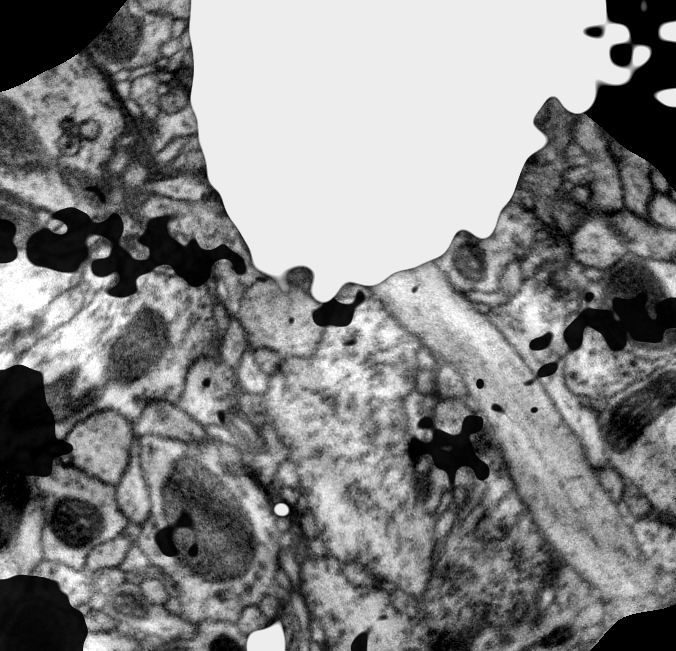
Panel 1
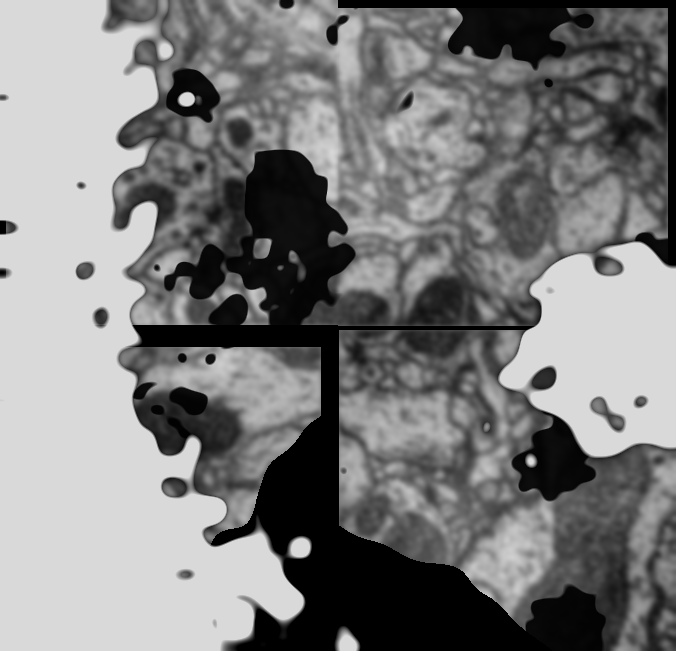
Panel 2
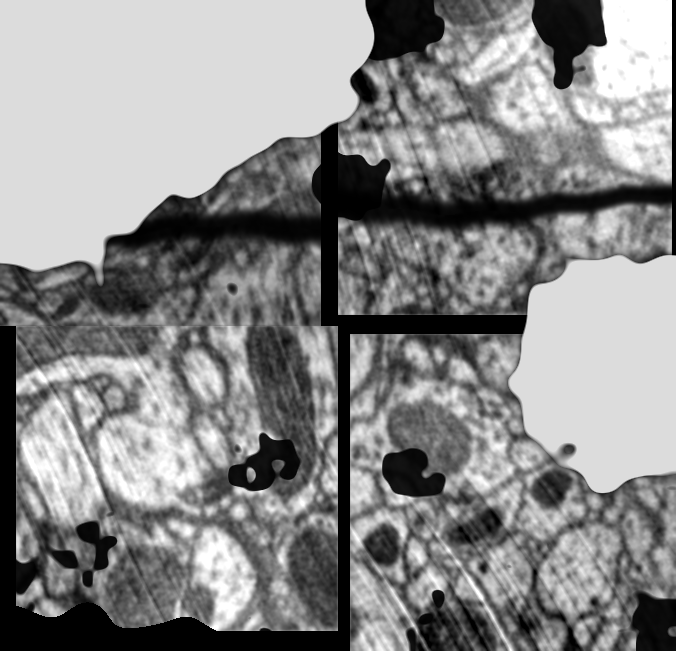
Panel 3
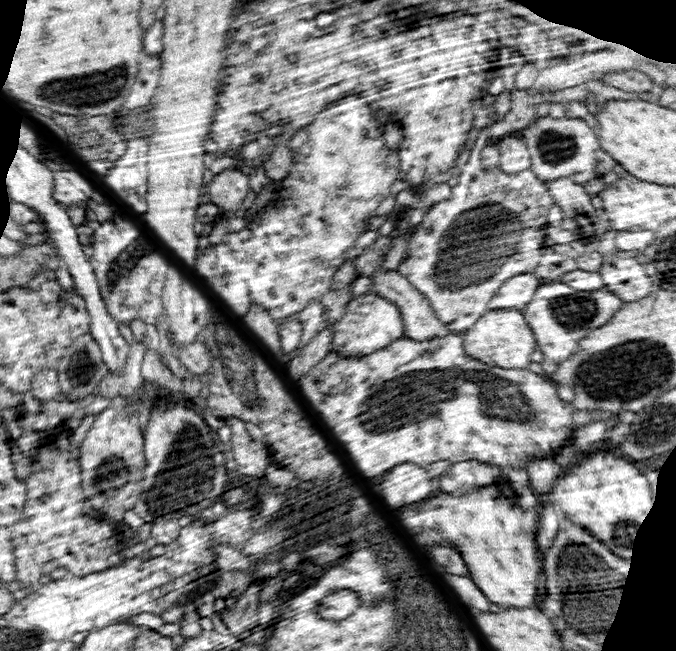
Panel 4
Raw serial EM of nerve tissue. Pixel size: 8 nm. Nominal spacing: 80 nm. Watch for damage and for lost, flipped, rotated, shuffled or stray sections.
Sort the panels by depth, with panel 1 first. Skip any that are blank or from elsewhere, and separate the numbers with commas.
1, 4, 3, 2

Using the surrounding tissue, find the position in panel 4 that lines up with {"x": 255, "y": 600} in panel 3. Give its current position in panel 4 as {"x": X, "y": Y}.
{"x": 628, "y": 459}

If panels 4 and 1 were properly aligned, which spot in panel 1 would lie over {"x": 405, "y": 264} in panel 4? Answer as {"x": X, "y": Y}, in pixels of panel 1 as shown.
{"x": 241, "y": 475}

